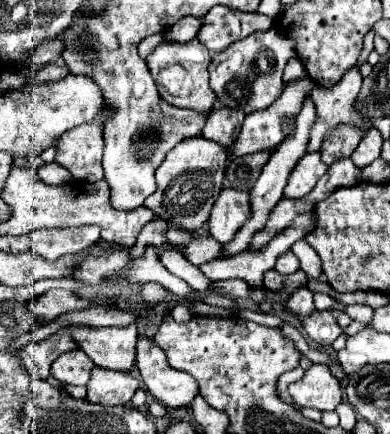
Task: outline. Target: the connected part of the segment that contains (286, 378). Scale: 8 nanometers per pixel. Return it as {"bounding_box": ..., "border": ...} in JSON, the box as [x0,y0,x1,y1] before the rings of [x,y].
{"bounding_box":[276,367,304,404],"border":[[[297,367],[293,370],[287,371],[283,373],[276,383],[276,388],[279,391],[280,398],[282,398],[283,401],[291,404],[293,403],[293,399],[289,395],[288,392],[288,386],[297,380],[300,380],[302,376],[304,375],[304,370],[300,367]]]}

